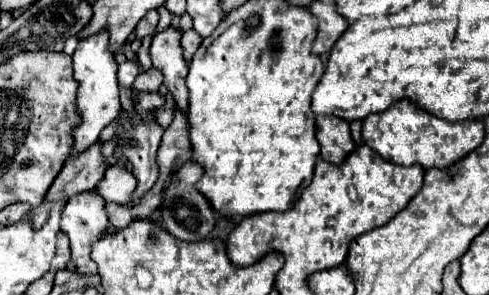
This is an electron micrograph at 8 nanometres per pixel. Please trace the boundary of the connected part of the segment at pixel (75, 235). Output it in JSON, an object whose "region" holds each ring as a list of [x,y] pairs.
{"region":[[[84,192],[68,200],[61,214],[61,230],[70,240],[71,258],[66,270],[76,274],[96,274],[96,264],[90,258],[94,240],[106,230],[104,198],[94,192]]]}

